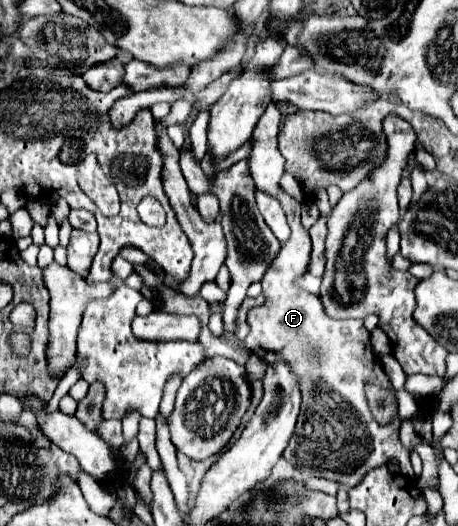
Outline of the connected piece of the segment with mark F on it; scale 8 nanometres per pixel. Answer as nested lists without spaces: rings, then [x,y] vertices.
[[[269,104],[253,130],[249,168],[257,188],[279,198],[291,226],[291,238],[283,244],[279,258],[271,262],[271,270],[263,276],[261,284],[267,302],[249,310],[247,322],[251,332],[243,344],[269,364],[287,362],[299,378],[301,412],[283,458],[307,476],[335,476],[333,480],[347,488],[357,486],[369,470],[387,464],[389,458],[400,462],[403,476],[415,480],[410,455],[399,442],[399,420],[395,418],[391,424],[379,426],[367,408],[365,382],[381,386],[391,386],[391,382],[371,350],[363,320],[333,320],[323,312],[319,296],[295,288],[295,280],[307,272],[311,240],[301,226],[301,204],[279,188],[283,176],[283,158],[277,148],[279,126],[281,114],[275,104]]]

